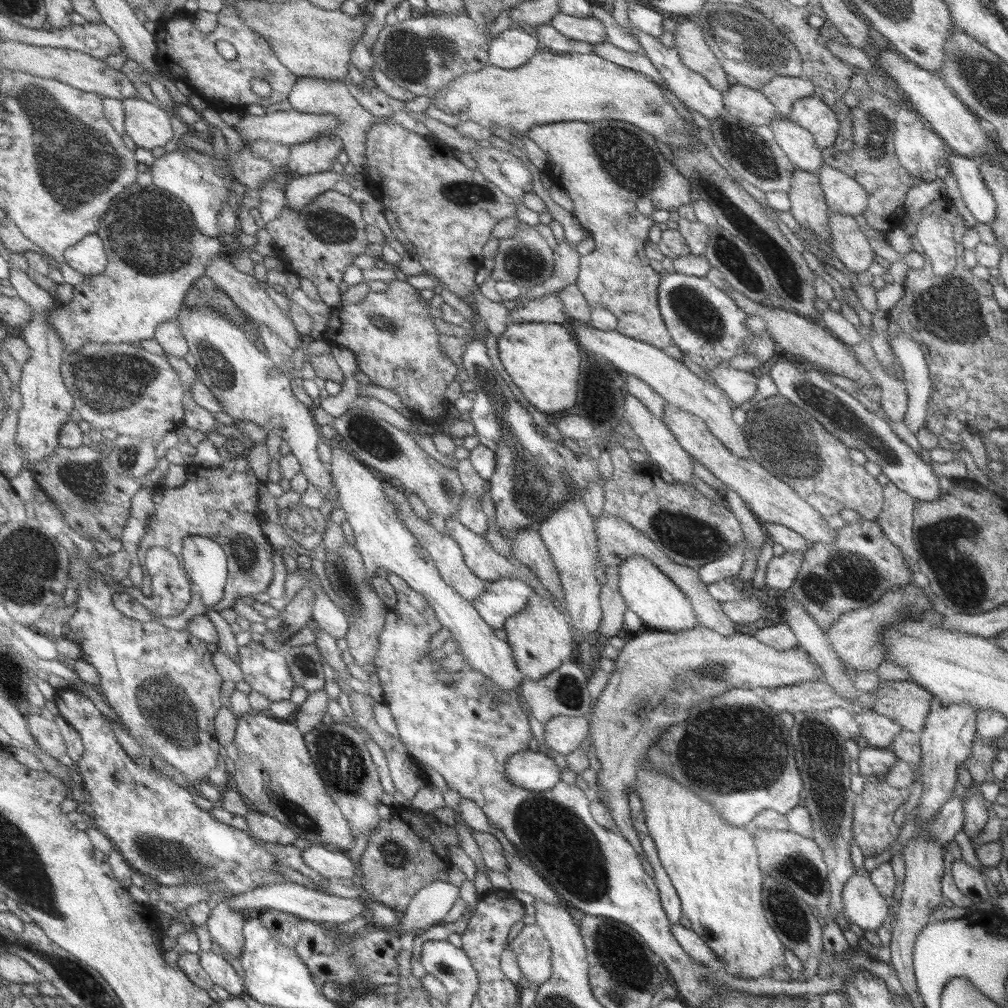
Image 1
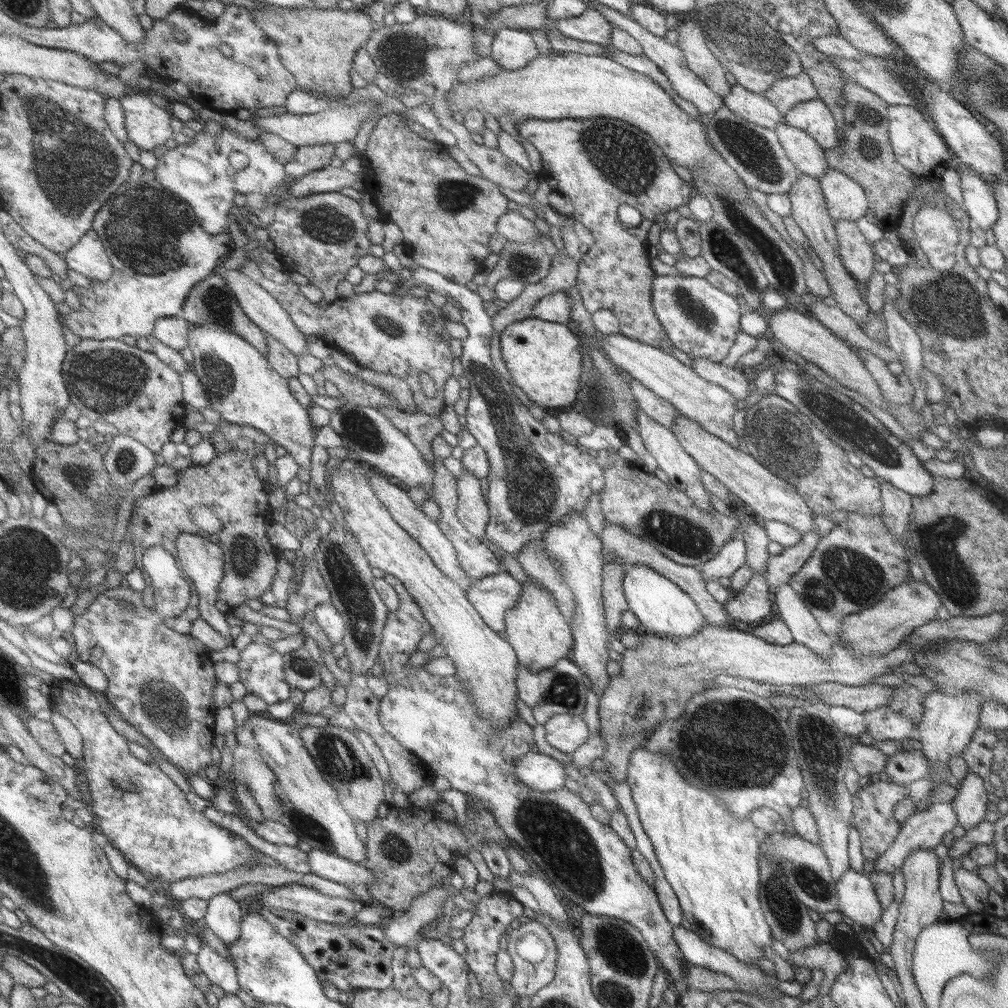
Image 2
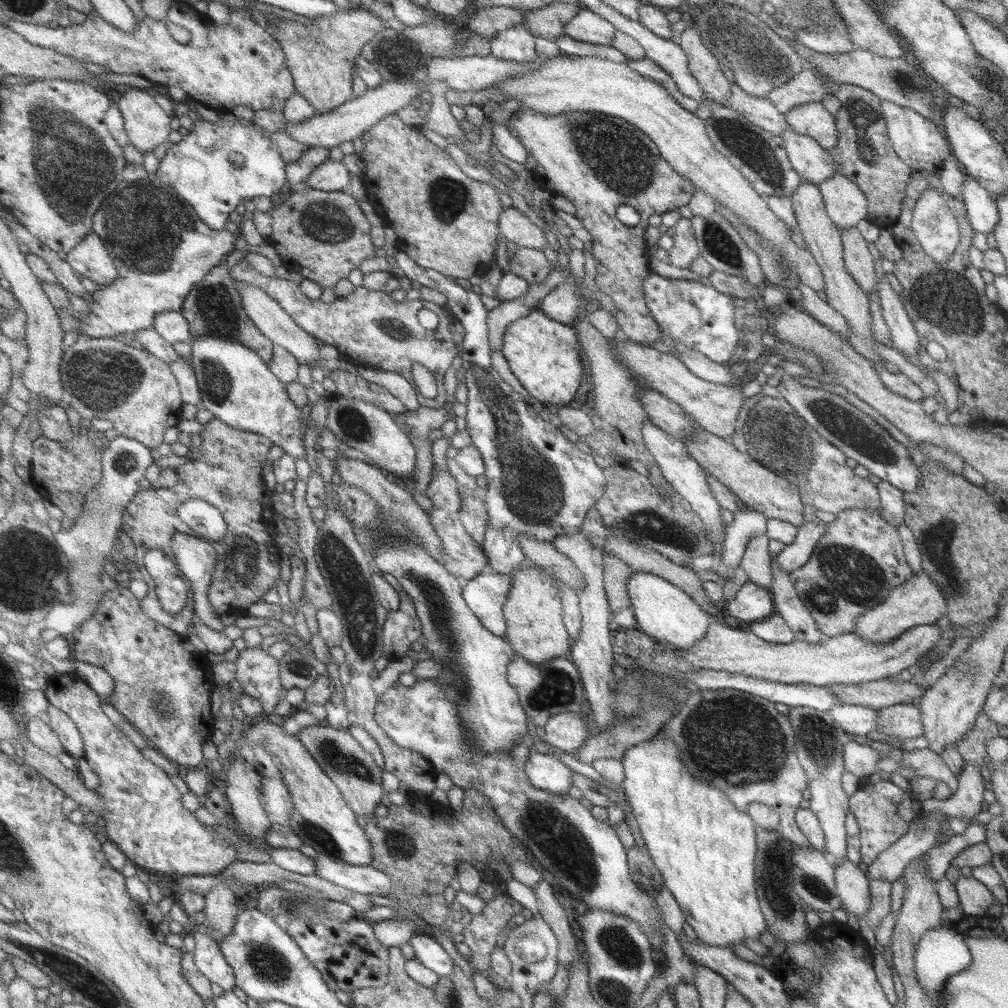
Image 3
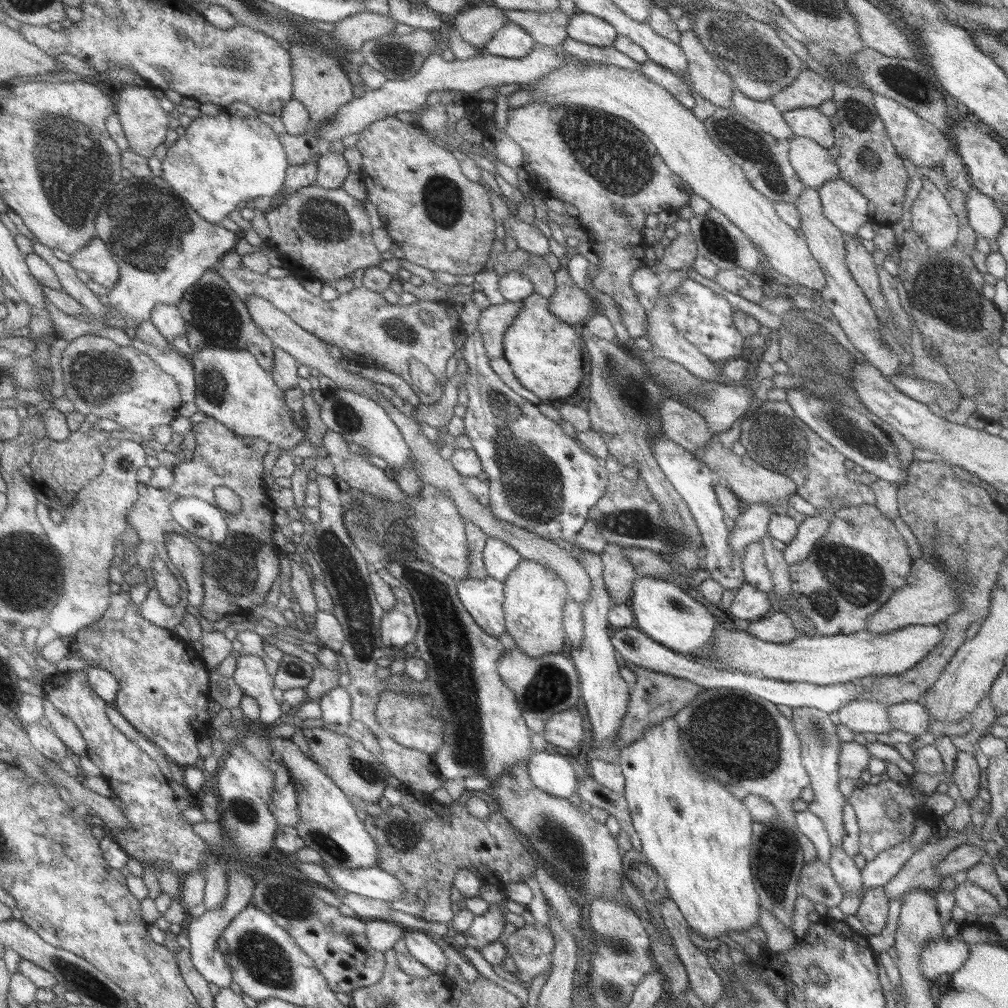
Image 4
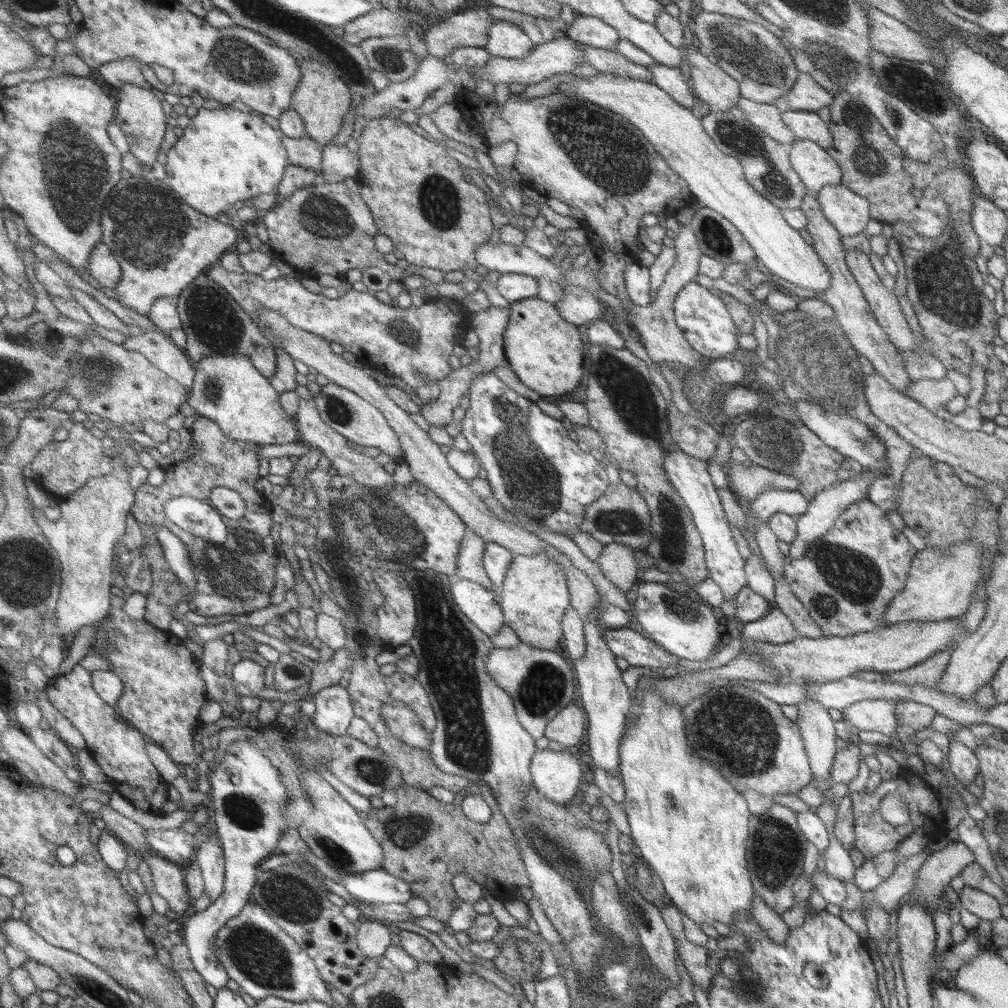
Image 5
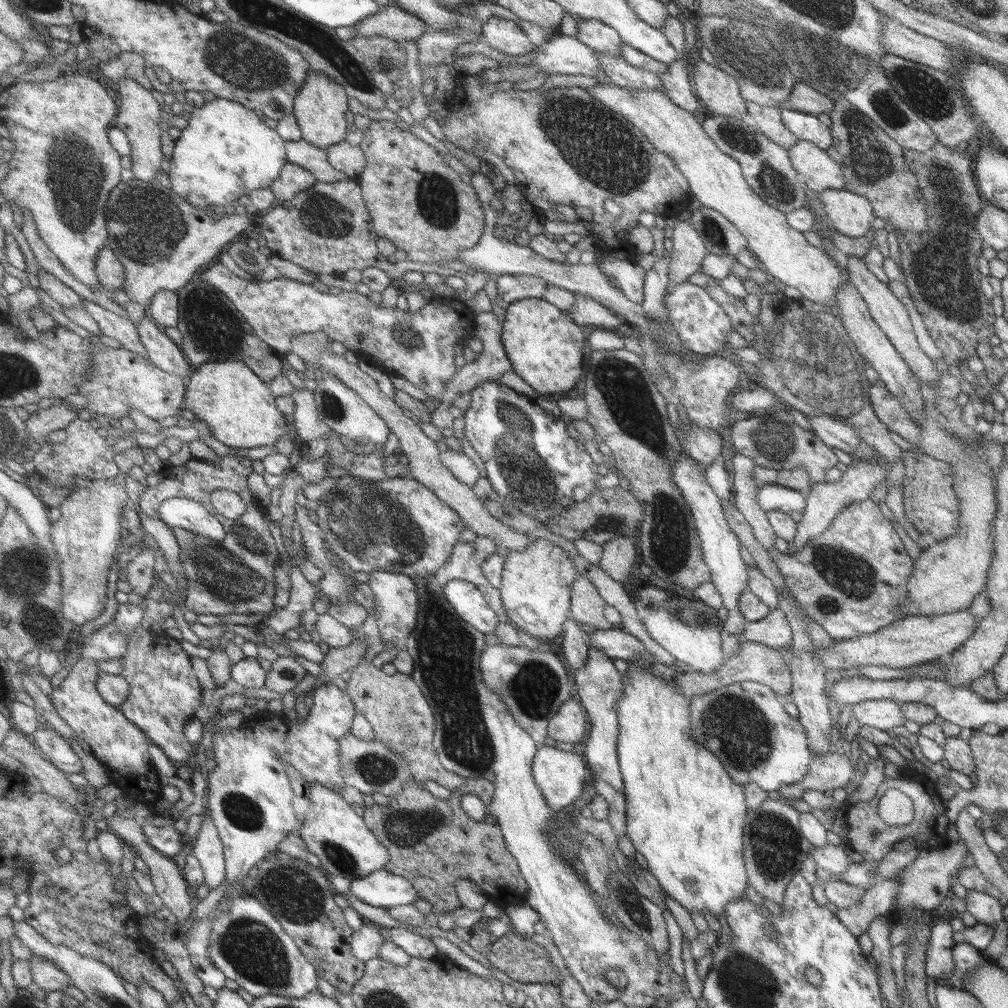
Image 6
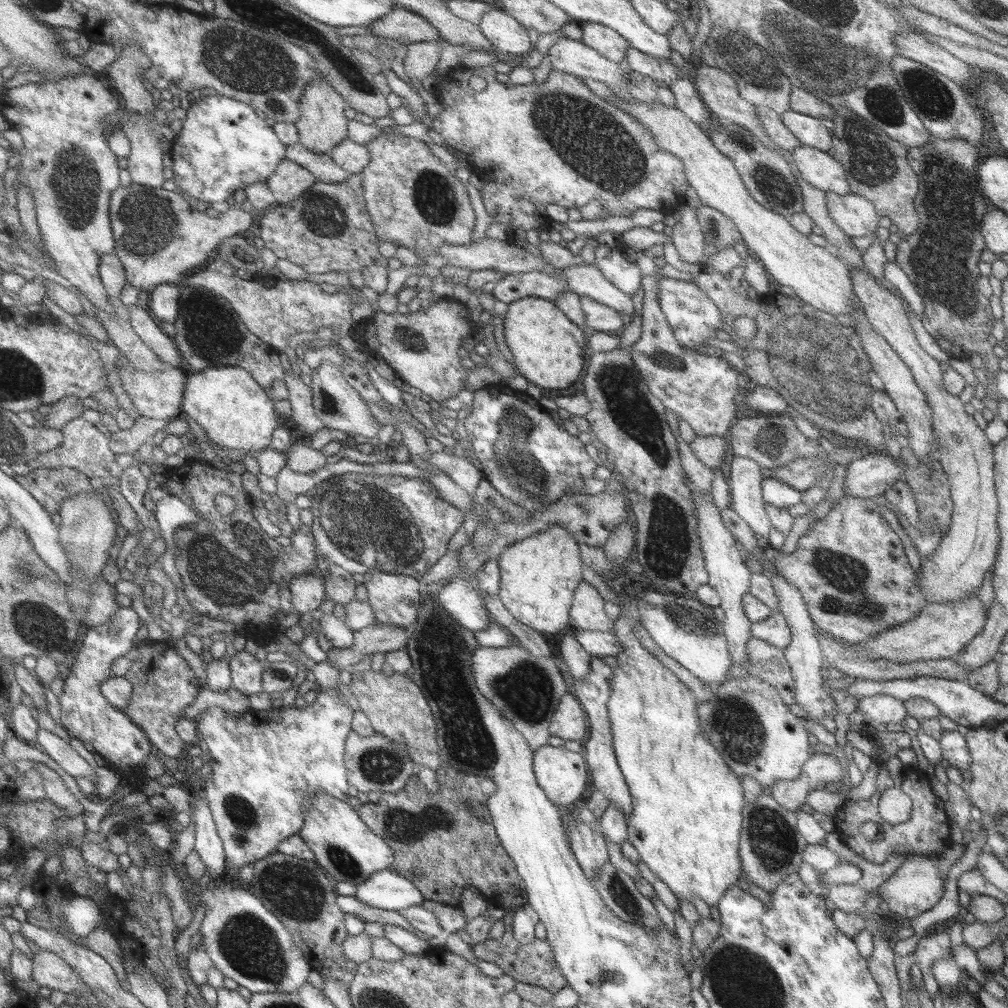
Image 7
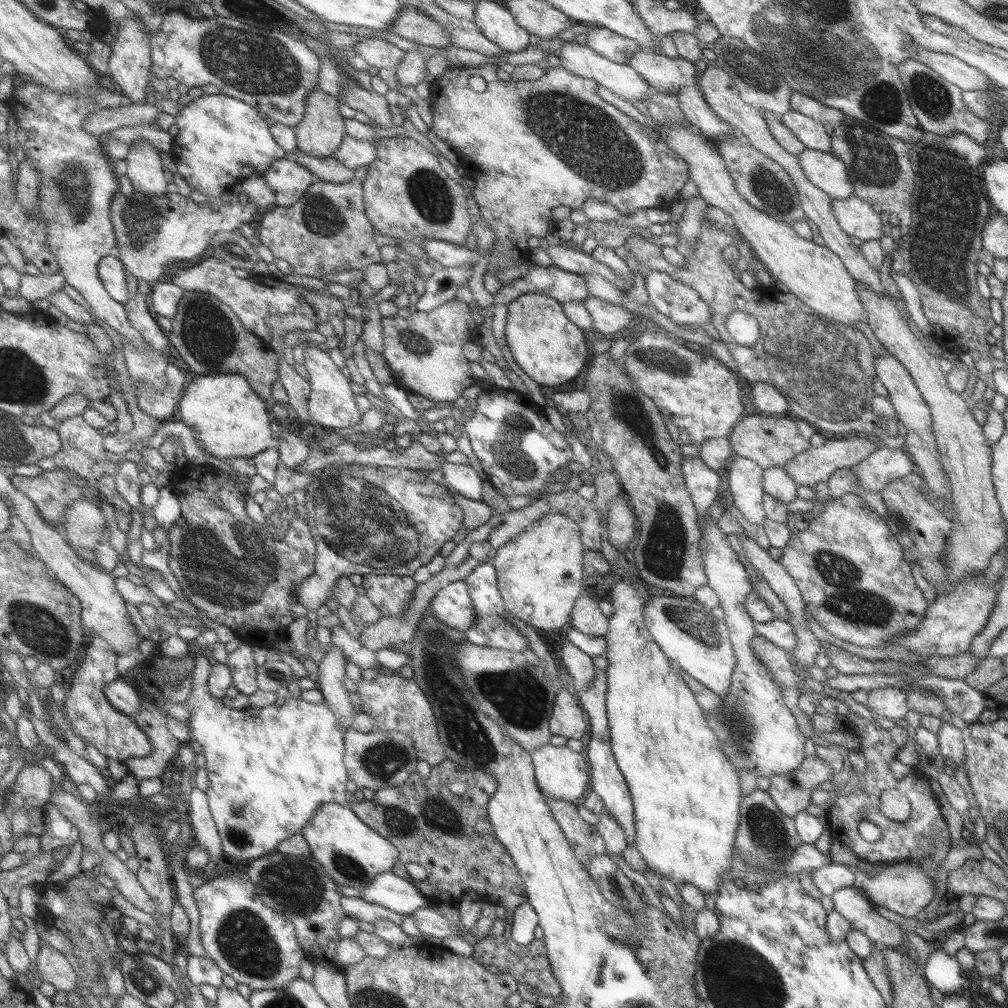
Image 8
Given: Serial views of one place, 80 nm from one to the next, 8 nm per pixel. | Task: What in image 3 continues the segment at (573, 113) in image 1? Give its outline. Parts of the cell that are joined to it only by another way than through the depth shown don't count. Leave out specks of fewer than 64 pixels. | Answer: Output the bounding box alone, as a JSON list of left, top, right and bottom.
[492,55,824,292]

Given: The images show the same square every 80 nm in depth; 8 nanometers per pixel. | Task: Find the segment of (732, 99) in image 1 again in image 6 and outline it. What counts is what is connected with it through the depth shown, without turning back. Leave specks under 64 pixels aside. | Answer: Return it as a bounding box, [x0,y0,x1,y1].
[744,101,797,148]

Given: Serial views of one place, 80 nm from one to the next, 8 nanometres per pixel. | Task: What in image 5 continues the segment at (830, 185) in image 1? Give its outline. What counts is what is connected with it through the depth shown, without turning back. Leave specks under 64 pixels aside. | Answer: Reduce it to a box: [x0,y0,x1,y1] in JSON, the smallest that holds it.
[816,185,869,236]

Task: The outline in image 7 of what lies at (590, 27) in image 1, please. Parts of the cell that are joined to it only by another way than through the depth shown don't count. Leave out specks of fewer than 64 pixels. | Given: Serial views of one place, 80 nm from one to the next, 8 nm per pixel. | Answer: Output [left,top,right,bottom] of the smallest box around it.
[581,23,627,62]

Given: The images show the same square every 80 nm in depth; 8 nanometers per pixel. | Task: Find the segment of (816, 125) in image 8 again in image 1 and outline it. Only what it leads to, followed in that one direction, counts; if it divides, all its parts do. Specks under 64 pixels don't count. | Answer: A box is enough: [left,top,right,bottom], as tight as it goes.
[785,96,838,150]

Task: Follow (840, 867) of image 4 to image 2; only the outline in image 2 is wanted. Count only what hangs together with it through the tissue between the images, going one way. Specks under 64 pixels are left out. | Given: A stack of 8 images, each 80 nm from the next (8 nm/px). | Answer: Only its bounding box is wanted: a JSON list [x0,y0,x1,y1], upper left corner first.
[834,869,881,927]

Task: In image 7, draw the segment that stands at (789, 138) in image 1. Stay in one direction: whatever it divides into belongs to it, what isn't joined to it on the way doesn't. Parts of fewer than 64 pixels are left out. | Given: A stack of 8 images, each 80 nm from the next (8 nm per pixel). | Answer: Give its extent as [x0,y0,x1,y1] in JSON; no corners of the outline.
[790,145,849,193]

